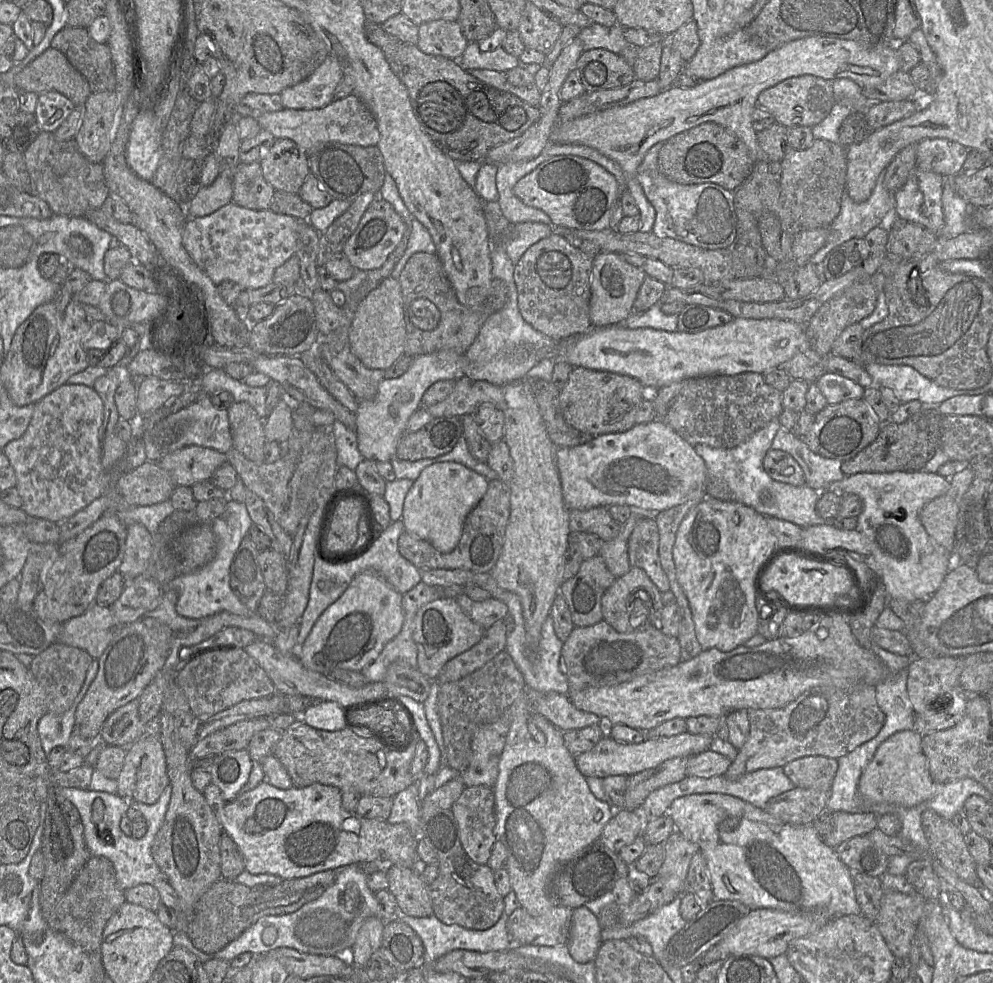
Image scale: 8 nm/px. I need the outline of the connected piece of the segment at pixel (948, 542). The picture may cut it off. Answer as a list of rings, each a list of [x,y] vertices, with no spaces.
[[[970,467],[958,471],[949,478],[948,491],[928,502],[920,511],[919,518],[928,535],[953,554],[959,503],[974,478]]]

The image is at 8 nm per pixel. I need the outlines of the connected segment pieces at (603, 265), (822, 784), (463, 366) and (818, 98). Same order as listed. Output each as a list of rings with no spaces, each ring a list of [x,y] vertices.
[[[600,251],[593,258],[589,316],[592,328],[621,325],[633,312],[639,289],[647,277],[641,269],[626,262],[620,254]]]
[[[809,756],[789,762],[783,772],[795,787],[830,792],[837,768],[838,759]]]
[[[438,351],[414,357],[410,368],[400,377],[384,378],[376,396],[371,400],[359,400],[355,410],[355,428],[358,449],[365,460],[391,461],[395,458],[398,443],[406,432],[409,418],[421,407],[425,391],[440,380],[458,380],[467,375],[468,360],[464,354]]]
[[[814,75],[788,78],[763,90],[757,98],[757,106],[766,109],[773,115],[776,123],[787,128],[794,126],[813,127],[819,124],[830,114],[835,103],[832,81]]]

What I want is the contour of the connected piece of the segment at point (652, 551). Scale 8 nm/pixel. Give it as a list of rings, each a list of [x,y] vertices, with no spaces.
[[[640,518],[628,539],[631,567],[645,571],[661,593],[670,590],[669,579],[659,558],[659,530],[653,518]]]

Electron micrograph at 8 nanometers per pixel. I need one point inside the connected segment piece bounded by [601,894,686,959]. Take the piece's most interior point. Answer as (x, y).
(658, 928)

